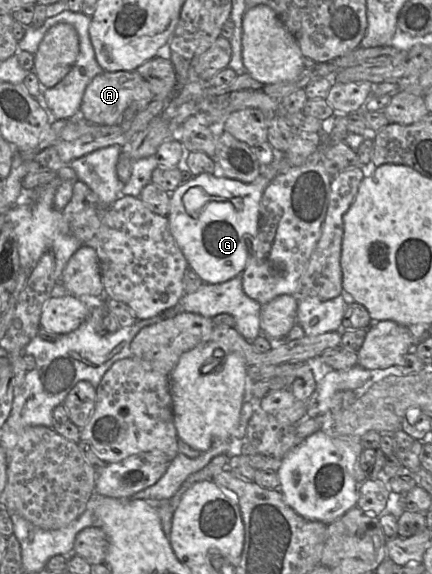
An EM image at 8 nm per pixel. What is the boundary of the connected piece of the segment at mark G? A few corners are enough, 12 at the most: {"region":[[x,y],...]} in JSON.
{"region":[[203,173],[170,196],[169,230],[207,284],[244,270],[266,187]]}

